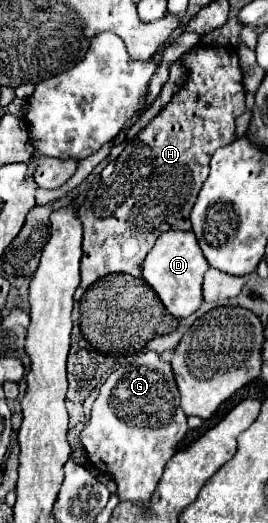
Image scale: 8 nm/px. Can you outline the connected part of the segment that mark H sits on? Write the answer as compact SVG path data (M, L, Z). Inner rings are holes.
M191 47L183 59L183 69L187 71L185 85L171 97L165 109L153 117L145 129L137 133L133 141L125 145L117 157L115 171L109 179L95 183L85 201L79 207L79 219L83 223L83 259L81 259L81 285L75 299L87 291L99 277L109 273L127 273L139 277L137 265L145 259L149 249L155 245L157 237L165 231L191 231L189 213L195 205L197 193L209 175L209 159L219 147L225 147L235 139L235 117L245 111L245 89L243 71L235 49L229 47Z

